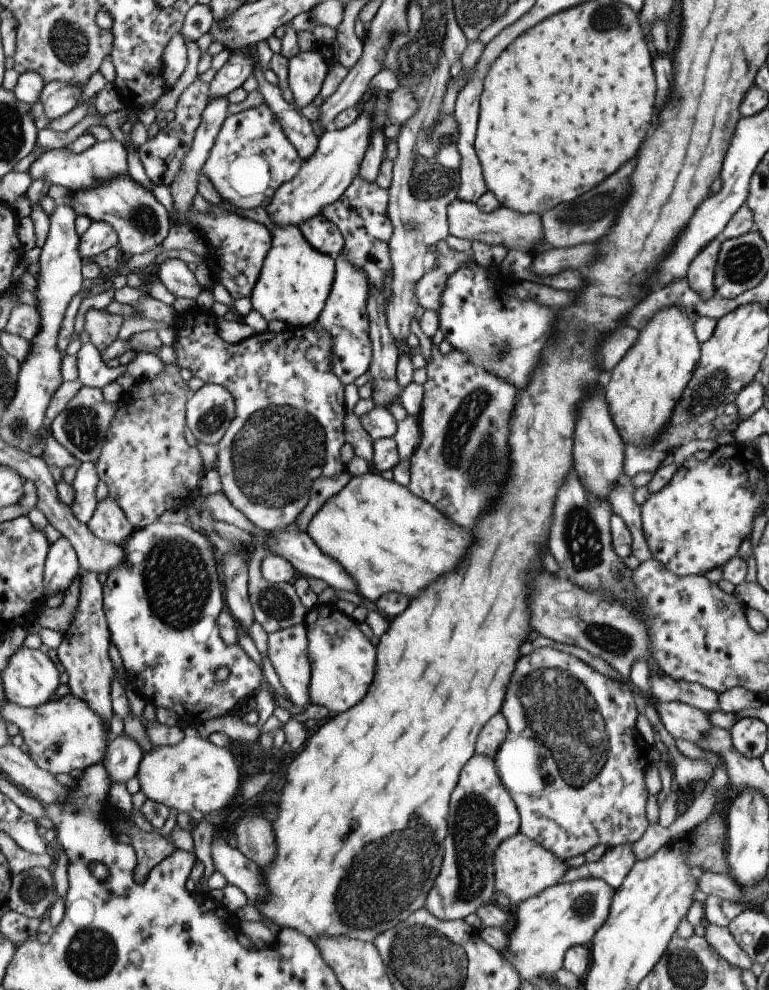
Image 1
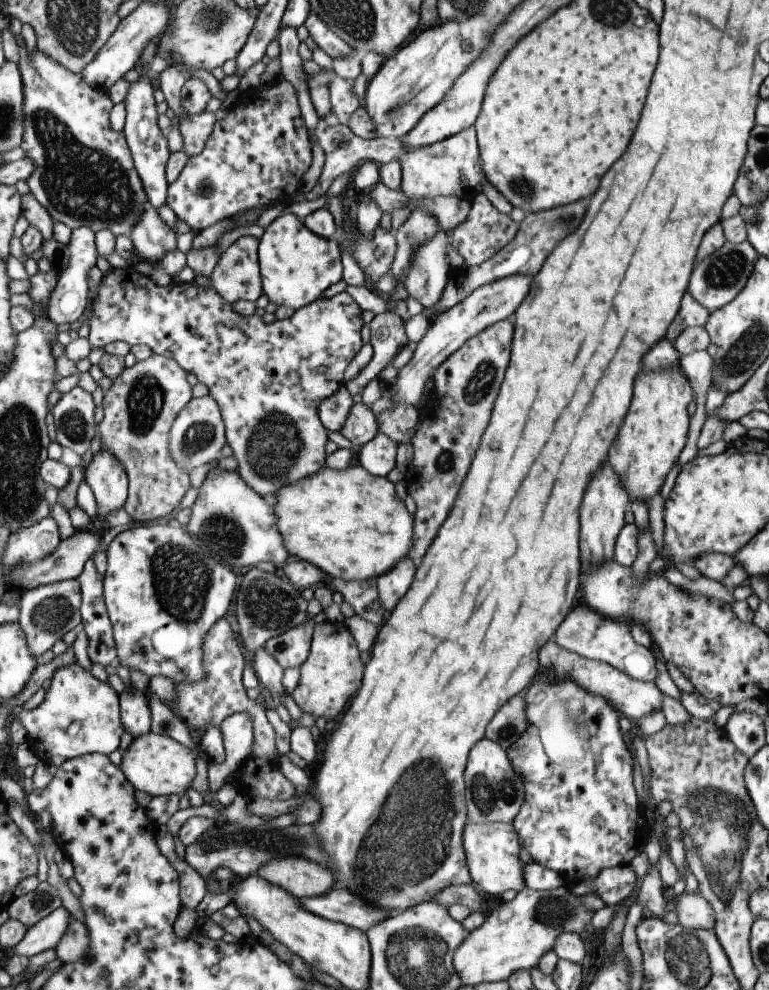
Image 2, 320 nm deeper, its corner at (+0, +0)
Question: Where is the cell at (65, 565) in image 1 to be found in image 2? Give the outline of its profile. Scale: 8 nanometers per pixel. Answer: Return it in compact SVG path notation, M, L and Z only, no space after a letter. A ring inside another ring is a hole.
M77 578L43 585L21 596L19 624L25 631L33 656L41 658L45 652L53 651L65 634L69 634L69 630L79 624L80 605L81 590Z

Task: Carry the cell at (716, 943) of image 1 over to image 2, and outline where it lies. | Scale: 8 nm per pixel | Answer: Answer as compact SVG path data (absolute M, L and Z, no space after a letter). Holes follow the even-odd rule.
M699 892L681 893L673 899L677 923L688 929L713 931L714 918L711 905Z

